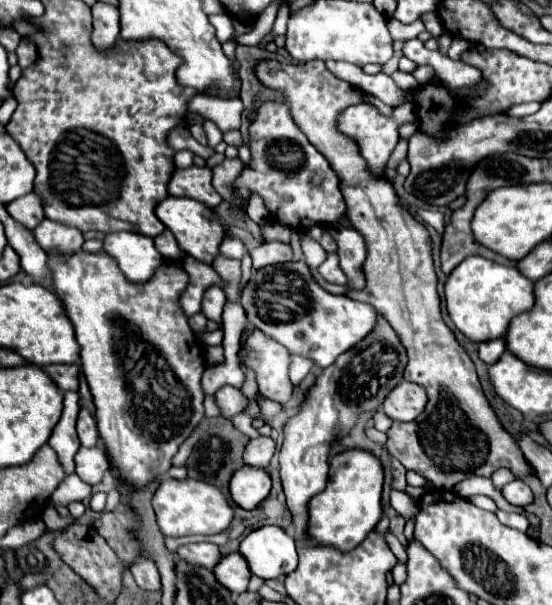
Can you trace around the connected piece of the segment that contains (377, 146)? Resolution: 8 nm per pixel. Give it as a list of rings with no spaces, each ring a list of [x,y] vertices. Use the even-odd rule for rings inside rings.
[[[409,102],[393,108],[391,116],[381,114],[371,104],[357,104],[357,106],[350,106],[345,109],[339,115],[337,129],[347,134],[347,136],[351,136],[357,142],[361,154],[367,160],[369,168],[371,168],[371,172],[381,174],[391,156],[391,152],[393,152],[393,148],[395,148],[395,144],[397,144],[397,140],[399,140],[399,128],[403,124],[415,122],[415,120],[417,120],[417,108],[415,108],[415,104],[409,104]]]

